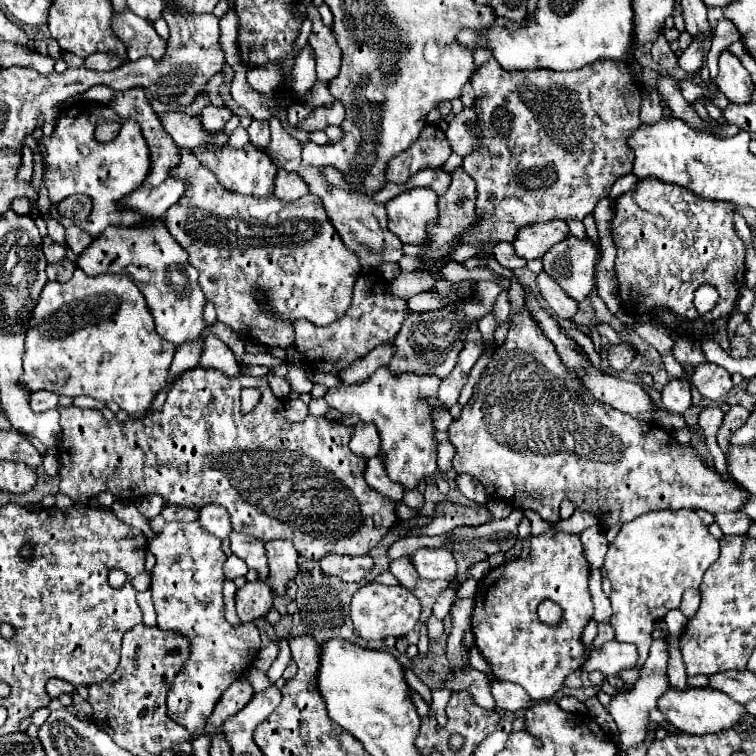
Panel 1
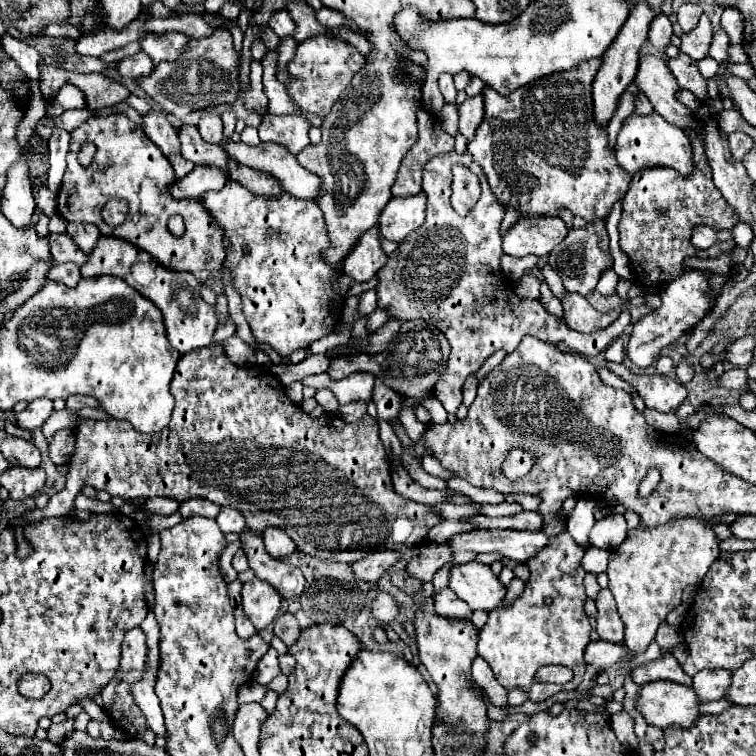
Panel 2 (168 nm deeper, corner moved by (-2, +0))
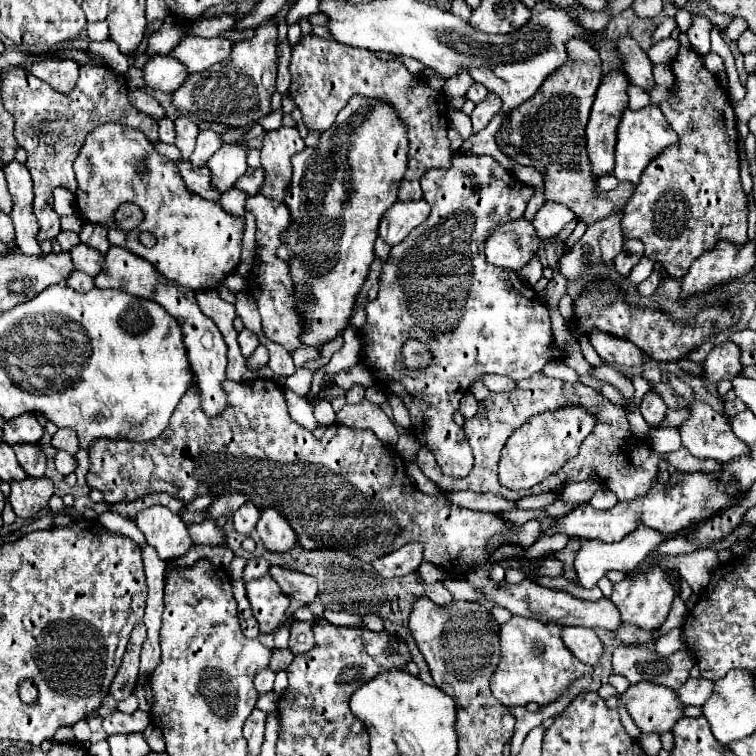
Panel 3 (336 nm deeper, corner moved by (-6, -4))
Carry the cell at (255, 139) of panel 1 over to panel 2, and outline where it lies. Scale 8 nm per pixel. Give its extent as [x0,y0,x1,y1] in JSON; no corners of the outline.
[258,115,311,153]

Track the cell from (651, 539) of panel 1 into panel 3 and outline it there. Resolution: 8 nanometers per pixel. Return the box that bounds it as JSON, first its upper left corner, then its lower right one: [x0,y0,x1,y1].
[610,567,676,631]

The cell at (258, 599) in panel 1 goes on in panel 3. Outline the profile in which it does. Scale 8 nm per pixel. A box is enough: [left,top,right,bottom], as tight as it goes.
[246,575,290,633]

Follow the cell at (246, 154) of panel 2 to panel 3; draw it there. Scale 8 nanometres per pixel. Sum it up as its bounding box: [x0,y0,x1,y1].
[234,169,264,195]

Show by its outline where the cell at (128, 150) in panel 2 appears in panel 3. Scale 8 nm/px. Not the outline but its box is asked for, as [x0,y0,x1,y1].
[74,123,246,291]

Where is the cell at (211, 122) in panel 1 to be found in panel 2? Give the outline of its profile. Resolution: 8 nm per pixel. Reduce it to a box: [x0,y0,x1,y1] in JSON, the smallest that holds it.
[198,113,222,143]

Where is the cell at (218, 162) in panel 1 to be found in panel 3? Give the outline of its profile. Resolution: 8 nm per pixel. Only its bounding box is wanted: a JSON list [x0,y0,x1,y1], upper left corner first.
[174,115,198,159]

